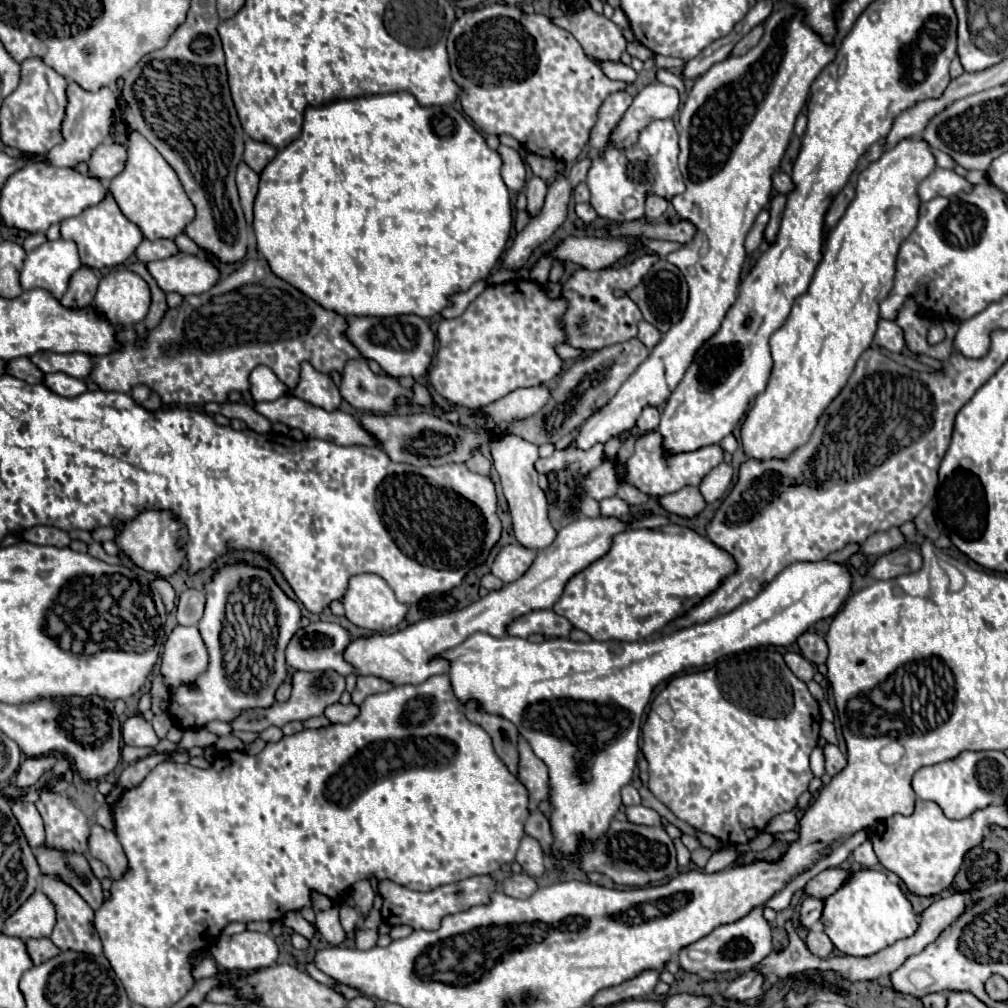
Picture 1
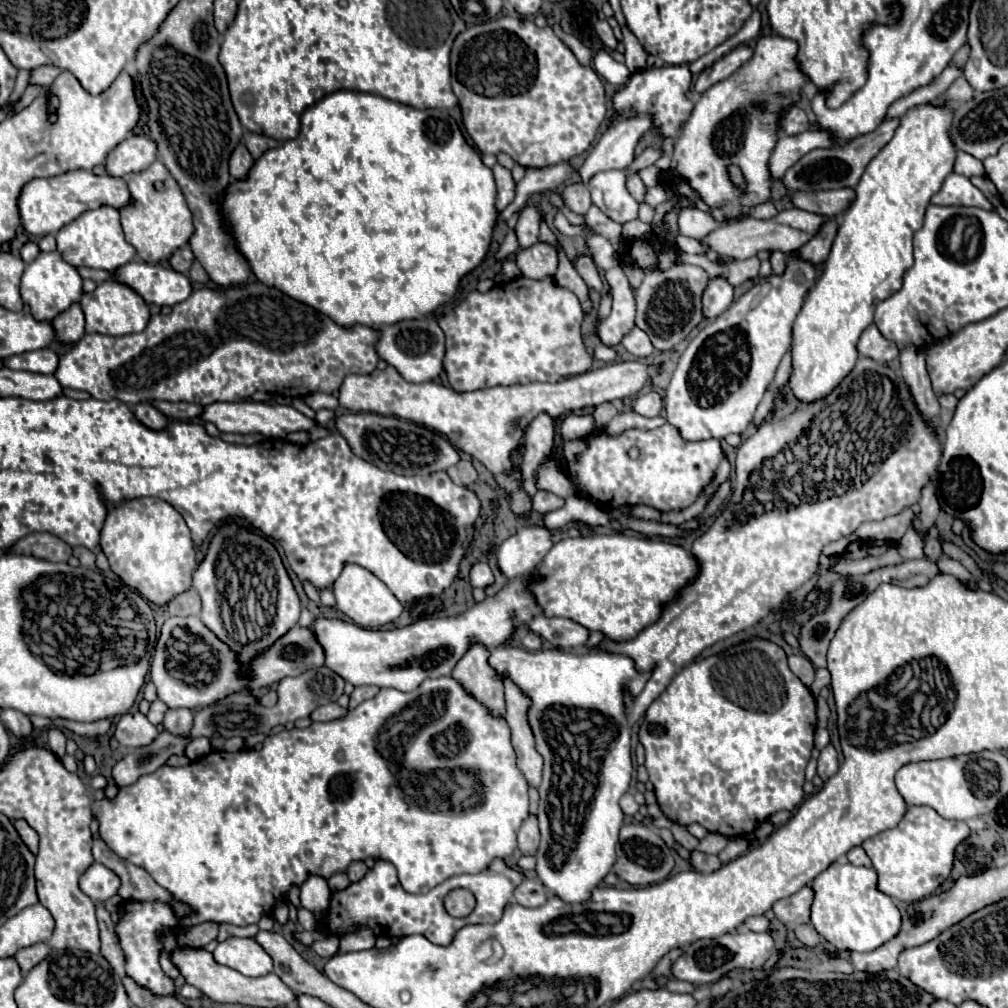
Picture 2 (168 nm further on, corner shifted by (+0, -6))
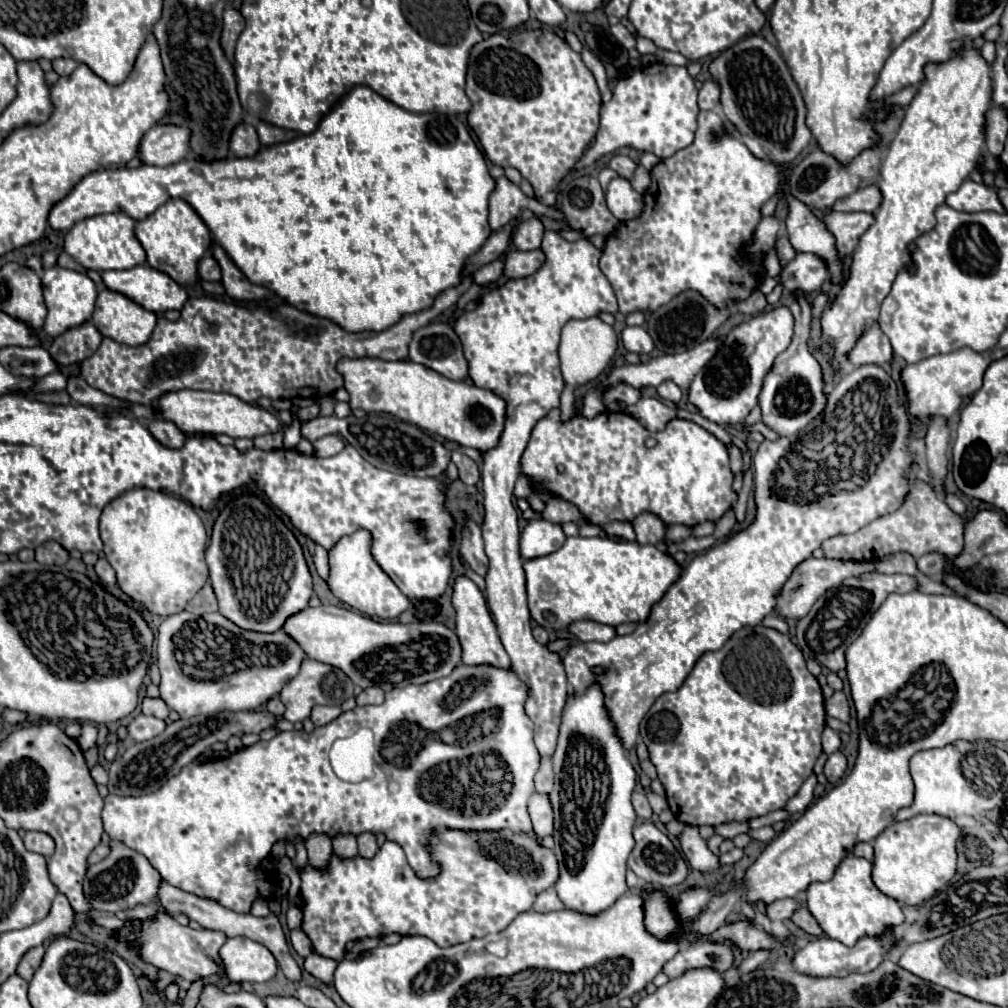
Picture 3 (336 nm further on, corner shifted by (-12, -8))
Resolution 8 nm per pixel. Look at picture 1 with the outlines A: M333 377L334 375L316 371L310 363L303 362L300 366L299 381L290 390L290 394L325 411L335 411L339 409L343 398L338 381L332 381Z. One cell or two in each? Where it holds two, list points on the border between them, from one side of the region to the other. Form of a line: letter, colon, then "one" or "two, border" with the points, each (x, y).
A: one

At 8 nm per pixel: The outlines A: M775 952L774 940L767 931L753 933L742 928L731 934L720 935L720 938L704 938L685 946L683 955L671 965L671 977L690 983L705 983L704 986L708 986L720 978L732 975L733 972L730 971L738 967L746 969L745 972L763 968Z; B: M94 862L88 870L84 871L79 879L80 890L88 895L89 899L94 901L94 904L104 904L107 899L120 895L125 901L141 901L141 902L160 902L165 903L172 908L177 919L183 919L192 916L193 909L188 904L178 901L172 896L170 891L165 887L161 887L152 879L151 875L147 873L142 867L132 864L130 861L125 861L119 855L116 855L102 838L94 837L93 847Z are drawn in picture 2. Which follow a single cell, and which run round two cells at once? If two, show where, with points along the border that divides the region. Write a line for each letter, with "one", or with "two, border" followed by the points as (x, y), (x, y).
A: one
B: two, border (95, 862), (101, 862), (119, 878), (120, 886), (117, 894)

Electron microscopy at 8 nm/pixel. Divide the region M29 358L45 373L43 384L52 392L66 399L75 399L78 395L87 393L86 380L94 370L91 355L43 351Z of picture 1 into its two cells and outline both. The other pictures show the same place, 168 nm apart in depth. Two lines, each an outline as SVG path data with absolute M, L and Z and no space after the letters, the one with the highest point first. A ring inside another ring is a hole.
M43 351L29 358L45 374L66 373L70 377L87 380L94 370L92 356L86 353L60 354Z
M49 373L45 374L43 384L61 397L75 399L78 395L87 393L86 382L87 381L83 379L70 377L70 375L66 375L66 373Z

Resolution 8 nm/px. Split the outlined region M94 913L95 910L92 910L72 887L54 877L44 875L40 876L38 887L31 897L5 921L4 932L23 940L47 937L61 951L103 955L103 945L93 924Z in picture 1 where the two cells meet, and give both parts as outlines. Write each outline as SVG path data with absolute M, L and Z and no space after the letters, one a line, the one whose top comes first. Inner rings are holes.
M40 876L38 887L52 901L56 909L57 922L49 935L52 943L61 951L70 950L94 956L103 955L103 945L93 924L95 910L92 910L90 905L72 887L54 877Z
M37 887L31 897L5 921L4 932L23 940L49 938L56 922L57 914L52 901Z

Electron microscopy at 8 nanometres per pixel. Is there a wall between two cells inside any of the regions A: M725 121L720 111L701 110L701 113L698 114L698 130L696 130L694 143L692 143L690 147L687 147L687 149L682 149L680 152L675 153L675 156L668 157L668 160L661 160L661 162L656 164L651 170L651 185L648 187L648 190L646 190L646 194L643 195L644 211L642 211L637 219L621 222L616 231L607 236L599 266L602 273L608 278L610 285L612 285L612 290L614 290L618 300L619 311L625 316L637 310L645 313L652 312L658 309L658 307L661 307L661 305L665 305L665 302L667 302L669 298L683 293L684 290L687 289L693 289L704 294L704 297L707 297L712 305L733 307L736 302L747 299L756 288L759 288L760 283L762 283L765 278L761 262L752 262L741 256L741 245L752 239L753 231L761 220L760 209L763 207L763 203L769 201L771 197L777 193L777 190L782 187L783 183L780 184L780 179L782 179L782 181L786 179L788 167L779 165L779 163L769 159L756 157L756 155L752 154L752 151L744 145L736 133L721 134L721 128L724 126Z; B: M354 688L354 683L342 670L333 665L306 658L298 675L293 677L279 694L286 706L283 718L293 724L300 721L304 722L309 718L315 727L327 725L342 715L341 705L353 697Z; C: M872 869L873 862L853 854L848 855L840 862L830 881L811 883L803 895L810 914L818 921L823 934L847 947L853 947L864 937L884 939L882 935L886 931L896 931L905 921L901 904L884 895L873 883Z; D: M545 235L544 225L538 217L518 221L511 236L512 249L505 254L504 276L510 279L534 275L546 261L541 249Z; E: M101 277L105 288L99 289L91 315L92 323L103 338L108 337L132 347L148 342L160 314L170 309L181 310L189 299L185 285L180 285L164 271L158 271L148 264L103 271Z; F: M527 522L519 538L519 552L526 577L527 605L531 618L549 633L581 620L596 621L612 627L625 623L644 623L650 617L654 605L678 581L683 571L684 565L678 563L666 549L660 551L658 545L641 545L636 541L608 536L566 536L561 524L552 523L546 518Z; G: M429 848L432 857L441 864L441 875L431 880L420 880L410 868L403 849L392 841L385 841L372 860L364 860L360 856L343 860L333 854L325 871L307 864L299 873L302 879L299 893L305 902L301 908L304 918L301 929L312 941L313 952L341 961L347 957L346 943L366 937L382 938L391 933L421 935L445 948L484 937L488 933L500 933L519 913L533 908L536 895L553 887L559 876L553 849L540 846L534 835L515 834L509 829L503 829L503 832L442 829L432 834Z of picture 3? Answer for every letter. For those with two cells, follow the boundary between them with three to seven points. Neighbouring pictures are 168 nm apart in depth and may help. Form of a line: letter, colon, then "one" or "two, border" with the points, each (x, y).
A: one
B: two, border (340, 706), (317, 704), (311, 710), (309, 718)
C: one
D: two, border (512, 248), (520, 251), (540, 248)
E: two, border (105, 288), (107, 287), (125, 294), (158, 315)
F: two, border (566, 536), (562, 544), (553, 552), (545, 556), (536, 556), (529, 560), (523, 560)
G: one

